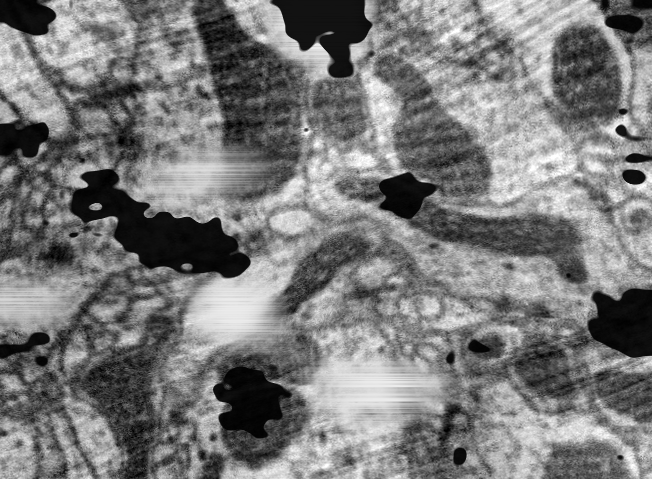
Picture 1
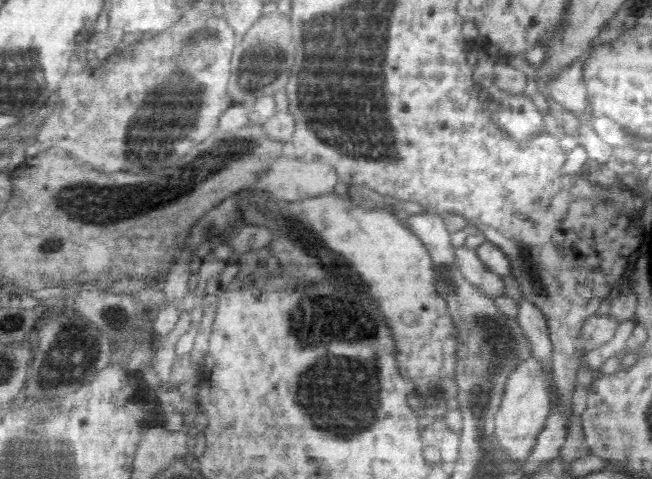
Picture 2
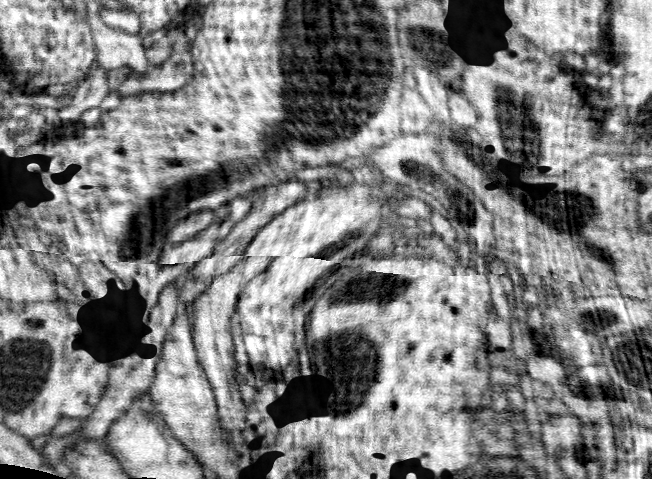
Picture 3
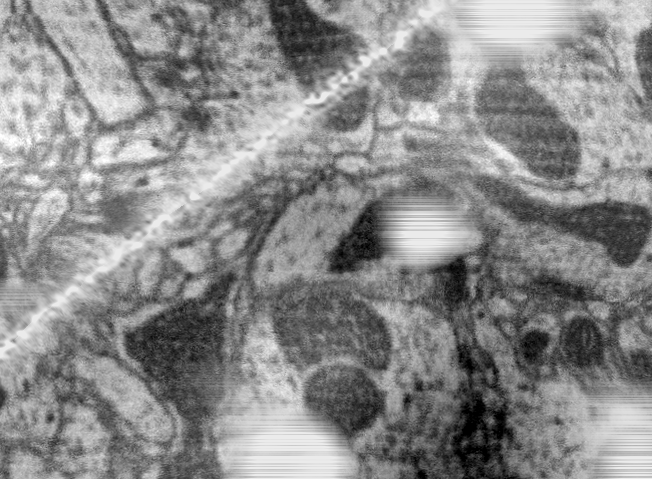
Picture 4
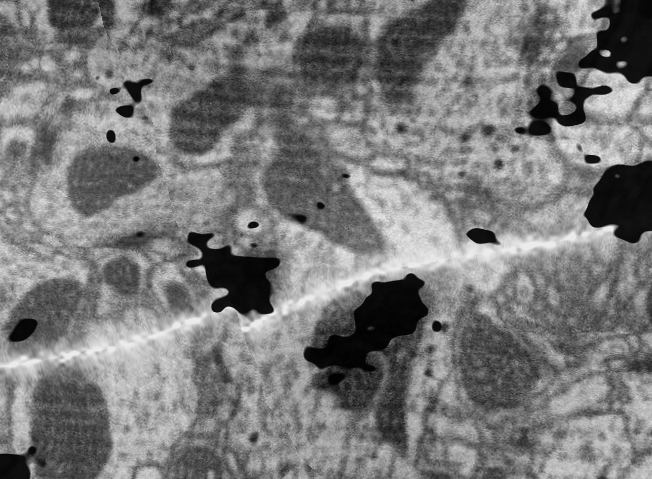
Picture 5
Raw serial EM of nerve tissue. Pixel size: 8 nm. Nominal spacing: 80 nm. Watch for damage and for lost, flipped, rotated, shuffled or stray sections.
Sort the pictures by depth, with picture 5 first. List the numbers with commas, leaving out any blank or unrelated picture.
5, 4, 1, 2, 3

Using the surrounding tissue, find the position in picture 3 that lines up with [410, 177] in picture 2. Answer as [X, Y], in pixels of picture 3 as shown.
[291, 140]

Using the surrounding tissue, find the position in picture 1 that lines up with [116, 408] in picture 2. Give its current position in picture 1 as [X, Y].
[503, 435]

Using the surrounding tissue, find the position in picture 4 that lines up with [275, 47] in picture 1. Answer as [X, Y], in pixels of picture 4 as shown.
[344, 25]

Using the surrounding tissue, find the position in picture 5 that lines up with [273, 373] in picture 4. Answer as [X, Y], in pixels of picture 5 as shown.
[420, 371]

